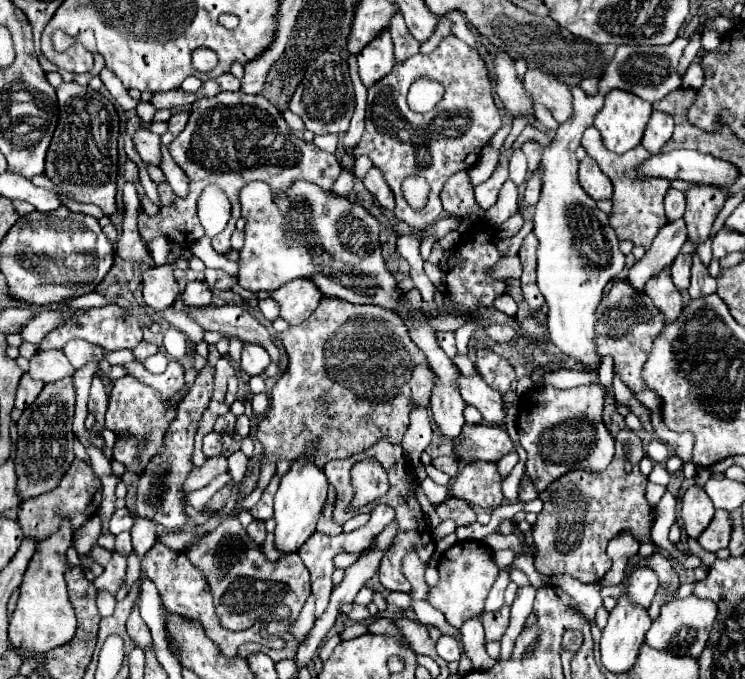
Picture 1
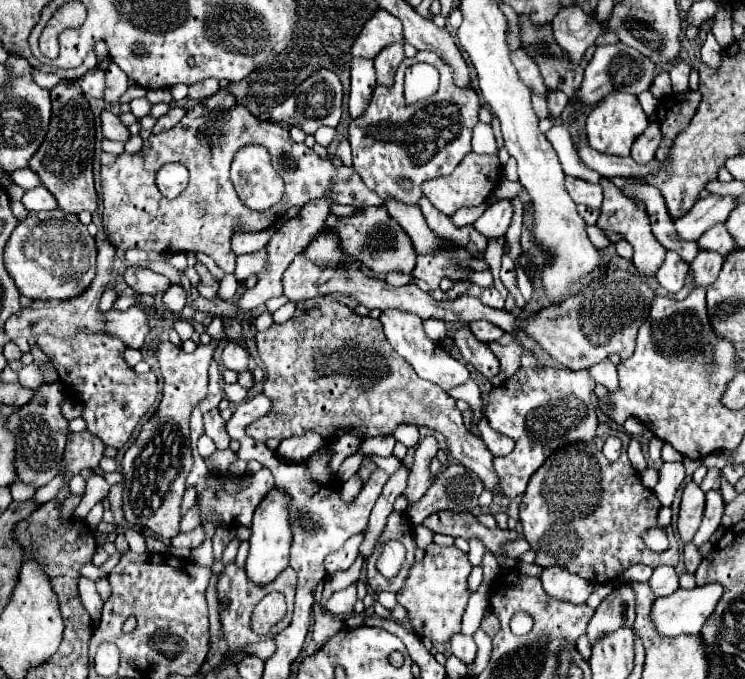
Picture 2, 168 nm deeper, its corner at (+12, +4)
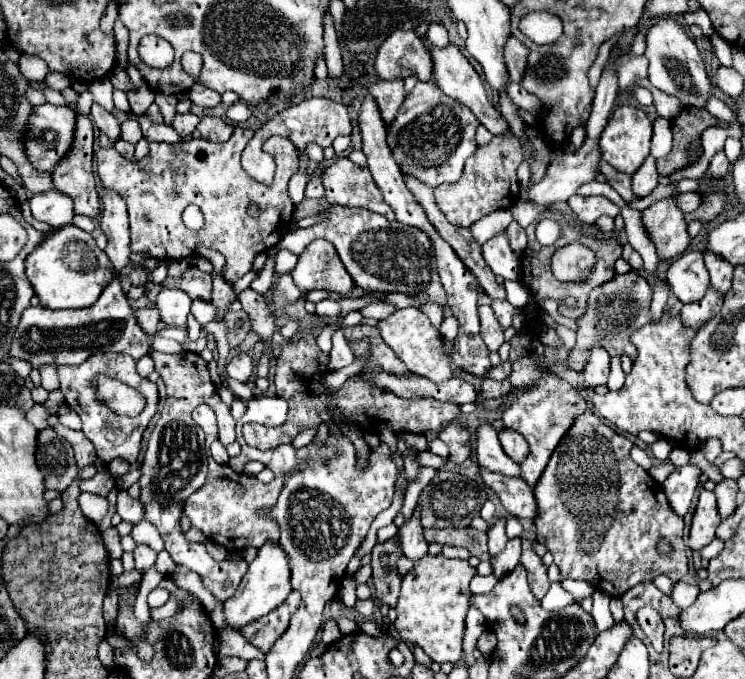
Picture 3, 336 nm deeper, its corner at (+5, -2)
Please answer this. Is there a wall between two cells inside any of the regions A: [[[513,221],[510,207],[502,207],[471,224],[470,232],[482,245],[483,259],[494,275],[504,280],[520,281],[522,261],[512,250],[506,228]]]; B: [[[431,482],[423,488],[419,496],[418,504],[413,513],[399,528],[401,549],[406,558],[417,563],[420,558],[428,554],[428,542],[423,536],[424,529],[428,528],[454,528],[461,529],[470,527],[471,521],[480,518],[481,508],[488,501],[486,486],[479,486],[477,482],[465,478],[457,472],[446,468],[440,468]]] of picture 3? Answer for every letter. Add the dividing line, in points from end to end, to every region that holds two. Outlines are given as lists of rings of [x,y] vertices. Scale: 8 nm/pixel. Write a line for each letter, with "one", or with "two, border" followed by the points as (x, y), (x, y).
A: two, border (505, 231), (496, 233), (481, 244)
B: two, border (419, 502), (419, 521), (424, 528)

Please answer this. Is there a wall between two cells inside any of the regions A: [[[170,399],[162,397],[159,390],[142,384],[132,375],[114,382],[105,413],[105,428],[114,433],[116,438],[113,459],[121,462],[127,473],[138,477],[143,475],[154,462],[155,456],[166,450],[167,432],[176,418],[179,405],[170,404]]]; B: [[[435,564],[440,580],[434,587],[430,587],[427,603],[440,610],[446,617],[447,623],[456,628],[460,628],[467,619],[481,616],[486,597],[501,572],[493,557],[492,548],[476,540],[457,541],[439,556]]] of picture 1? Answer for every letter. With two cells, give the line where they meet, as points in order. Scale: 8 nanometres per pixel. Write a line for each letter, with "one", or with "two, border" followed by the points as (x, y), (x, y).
A: one
B: one

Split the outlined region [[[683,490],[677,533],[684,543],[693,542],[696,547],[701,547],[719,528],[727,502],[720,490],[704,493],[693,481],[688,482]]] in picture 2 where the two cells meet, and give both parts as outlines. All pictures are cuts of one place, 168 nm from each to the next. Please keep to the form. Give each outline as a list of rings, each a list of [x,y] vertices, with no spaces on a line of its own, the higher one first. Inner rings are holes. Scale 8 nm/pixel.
[[[688,482],[682,492],[677,527],[679,538],[684,543],[693,542],[694,535],[700,529],[705,509],[705,493],[696,482]]]
[[[710,490],[705,493],[703,520],[693,538],[693,544],[696,547],[701,547],[705,542],[709,542],[712,534],[719,528],[726,504],[720,490]]]

